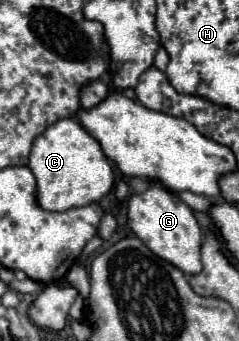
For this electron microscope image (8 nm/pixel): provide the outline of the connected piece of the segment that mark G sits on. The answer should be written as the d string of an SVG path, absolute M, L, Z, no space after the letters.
M154 182L146 192L128 200L128 226L156 256L176 266L184 274L194 276L202 272L202 231L198 228L198 222L192 210L174 194L170 194L162 184Z

